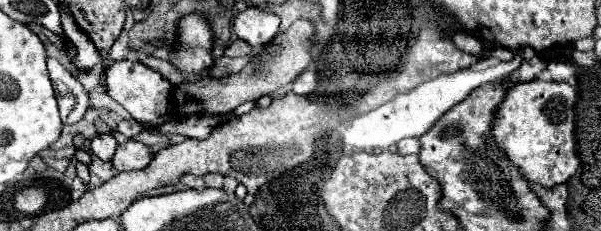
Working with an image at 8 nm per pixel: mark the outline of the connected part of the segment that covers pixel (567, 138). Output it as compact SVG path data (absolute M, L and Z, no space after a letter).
M537 78L535 82L509 88L503 102L497 106L491 122L493 140L505 150L509 162L519 168L529 184L541 184L551 190L565 184L577 172L579 156L573 140L575 102L577 92L573 86Z

